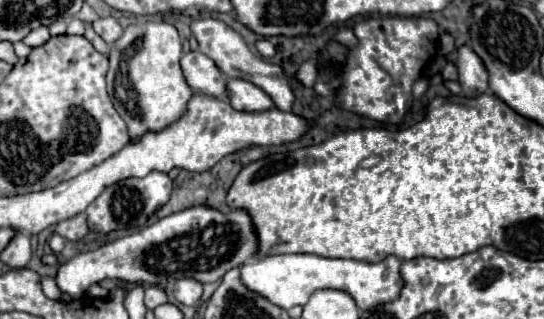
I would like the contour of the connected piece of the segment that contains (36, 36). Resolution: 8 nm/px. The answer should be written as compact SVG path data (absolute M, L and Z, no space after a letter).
M42 26L42 28L32 30L32 32L24 38L24 44L28 44L28 46L42 46L48 38L50 38L48 28L46 28L46 26Z

